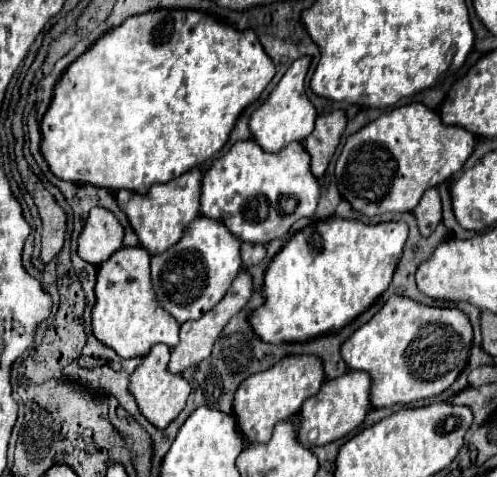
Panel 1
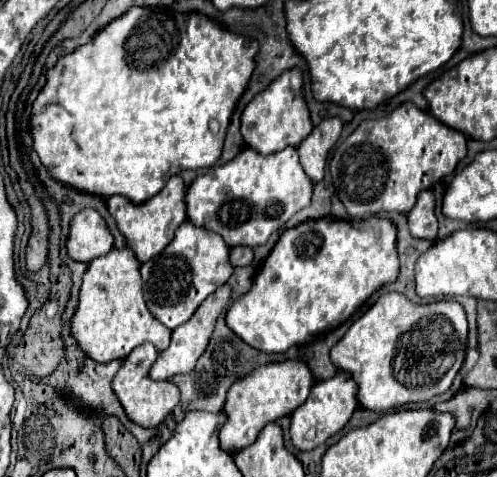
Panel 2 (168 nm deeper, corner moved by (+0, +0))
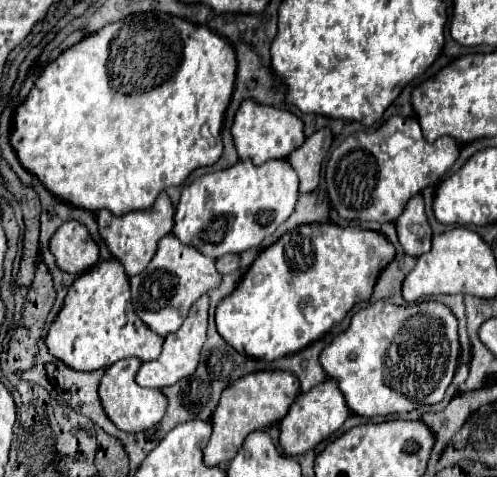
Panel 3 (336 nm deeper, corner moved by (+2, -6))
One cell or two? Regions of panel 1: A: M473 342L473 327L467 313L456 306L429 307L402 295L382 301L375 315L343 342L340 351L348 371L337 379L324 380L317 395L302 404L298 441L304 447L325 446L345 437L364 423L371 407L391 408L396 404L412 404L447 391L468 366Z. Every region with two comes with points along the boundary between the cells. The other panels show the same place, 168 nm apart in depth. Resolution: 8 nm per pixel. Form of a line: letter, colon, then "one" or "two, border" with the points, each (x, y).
A: two, border (349, 370), (365, 370), (369, 374), (371, 377), (369, 401), (373, 406)

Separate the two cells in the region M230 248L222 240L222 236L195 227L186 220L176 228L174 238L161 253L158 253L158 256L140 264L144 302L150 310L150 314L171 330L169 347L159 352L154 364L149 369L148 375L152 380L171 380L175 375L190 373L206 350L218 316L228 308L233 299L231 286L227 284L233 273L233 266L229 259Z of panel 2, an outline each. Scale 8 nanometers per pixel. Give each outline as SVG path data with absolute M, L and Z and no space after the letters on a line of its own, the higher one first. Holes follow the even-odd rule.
M187 220L181 223L176 228L172 241L164 247L161 253L158 253L158 256L140 264L143 299L150 310L150 314L170 330L174 330L179 325L189 321L202 301L209 297L210 293L214 293L214 290L218 287L227 284L227 281L229 281L233 273L233 266L229 259L230 248L222 240L222 236L195 227Z
M230 284L221 285L218 289L214 290L214 293L210 293L209 297L206 297L202 301L202 304L196 308L193 317L190 317L189 321L171 330L171 343L169 347L159 352L154 364L149 369L148 375L152 380L171 380L175 375L187 374L194 369L199 357L206 350L206 346L208 346L218 316L228 308L233 299L231 293L232 289Z

